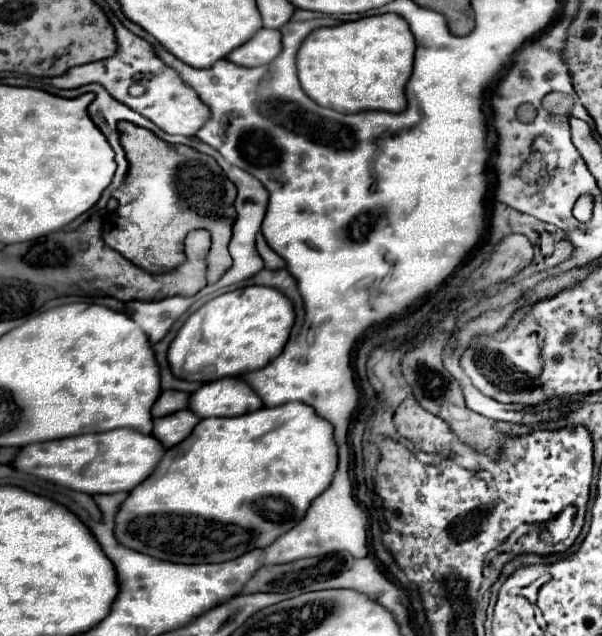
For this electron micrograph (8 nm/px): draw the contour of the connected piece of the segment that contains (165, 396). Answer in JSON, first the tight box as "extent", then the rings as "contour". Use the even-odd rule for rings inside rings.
{"extent":[152,390,190,418],"contour":[[[164,390],[160,394],[160,398],[156,400],[154,408],[152,408],[152,416],[154,418],[160,418],[160,416],[170,416],[172,412],[184,410],[184,408],[188,408],[188,400],[190,400],[190,394],[188,392]]]}

